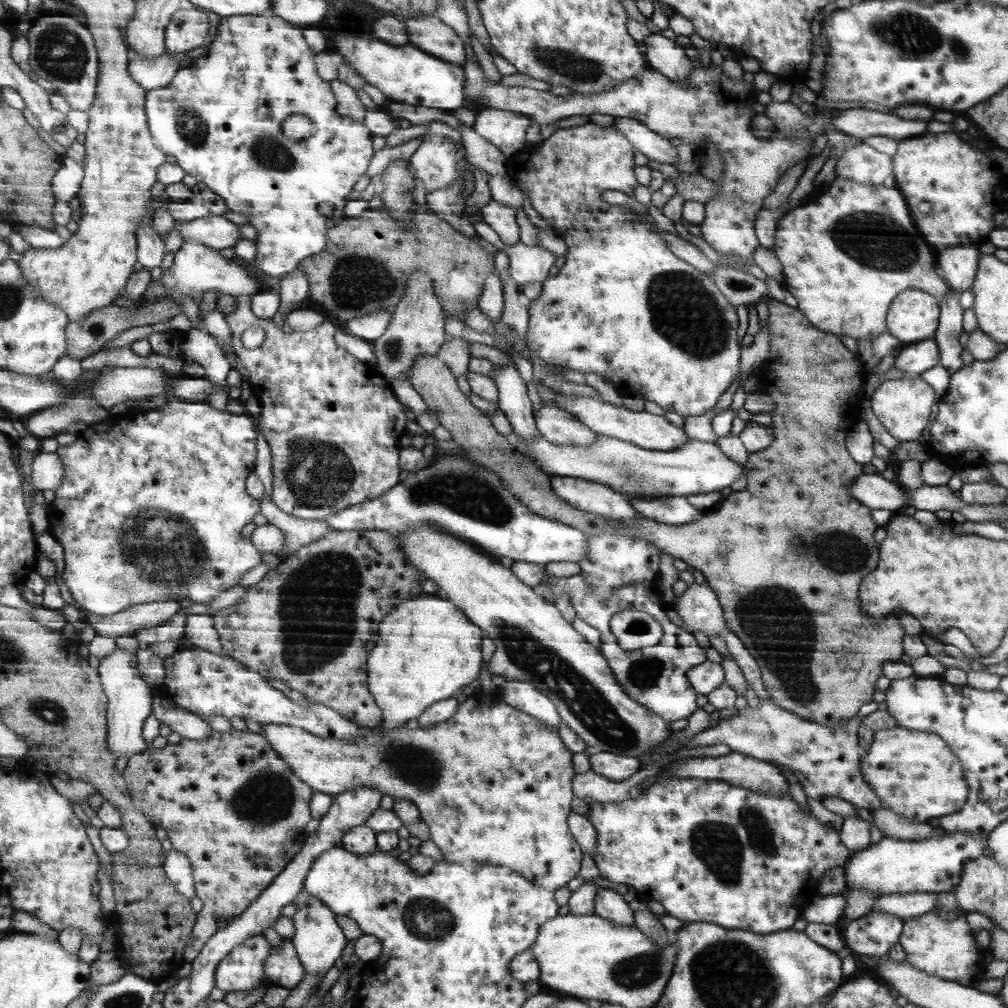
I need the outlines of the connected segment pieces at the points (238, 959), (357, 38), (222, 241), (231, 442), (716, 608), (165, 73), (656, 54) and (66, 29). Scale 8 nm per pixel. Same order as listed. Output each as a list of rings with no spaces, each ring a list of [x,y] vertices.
[[[264,935],[249,938],[234,948],[219,965],[216,986],[225,992],[249,992],[260,986],[273,984],[266,973],[267,959],[272,947]]]
[[[327,30],[333,50],[342,62],[357,71],[364,82],[375,86],[388,102],[410,104],[451,111],[466,105],[465,75],[461,65],[449,64],[409,44],[390,45],[365,33],[345,30]]]
[[[206,217],[187,223],[175,223],[175,227],[185,240],[197,240],[211,248],[223,250],[232,248],[241,239],[239,227],[231,220],[221,217]]]
[[[175,397],[169,398],[168,403],[156,409],[148,409],[143,412],[130,410],[130,412],[116,416],[111,415],[109,420],[87,427],[76,437],[77,439],[73,443],[66,447],[61,446],[56,451],[65,463],[66,473],[63,486],[56,490],[55,499],[49,506],[52,522],[49,533],[63,546],[65,567],[62,580],[82,613],[112,616],[138,604],[183,598],[207,605],[219,594],[239,585],[240,580],[243,580],[248,572],[262,564],[262,552],[253,544],[250,537],[243,536],[245,526],[251,524],[255,517],[262,512],[261,500],[247,494],[247,474],[249,473],[251,476],[253,472],[256,472],[258,457],[256,418],[246,412],[237,416],[228,411],[220,411],[209,403],[184,401]]]
[[[691,583],[672,608],[681,618],[686,632],[696,635],[702,642],[711,636],[721,636],[726,627],[725,615],[718,597],[709,585]]]
[[[130,50],[131,76],[147,90],[167,89],[182,69],[180,60],[166,55],[143,58]]]
[[[649,33],[643,44],[646,47],[647,64],[651,69],[662,73],[675,84],[686,82],[694,63],[674,39],[667,39],[660,33]]]
[[[43,13],[26,33],[30,45],[28,64],[39,80],[53,86],[72,110],[88,112],[98,91],[100,56],[90,28],[69,14]]]

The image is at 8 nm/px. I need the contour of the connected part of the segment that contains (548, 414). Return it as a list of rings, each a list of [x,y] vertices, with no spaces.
[[[545,401],[541,402],[541,406],[535,410],[533,416],[540,436],[551,444],[584,446],[595,439],[591,429],[580,424],[563,409]]]

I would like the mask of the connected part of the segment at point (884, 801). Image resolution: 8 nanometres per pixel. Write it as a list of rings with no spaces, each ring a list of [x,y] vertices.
[[[901,727],[879,729],[873,733],[867,753],[862,754],[861,771],[863,778],[874,789],[882,806],[899,813],[907,820],[927,823],[927,819],[956,813],[961,810],[969,794],[969,785],[963,780],[958,758],[951,754],[949,746],[939,736],[931,732],[921,732]]]

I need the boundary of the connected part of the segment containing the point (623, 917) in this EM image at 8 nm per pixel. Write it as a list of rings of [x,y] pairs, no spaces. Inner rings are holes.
[[[598,887],[595,893],[594,915],[623,926],[633,924],[633,912],[627,908],[625,900],[617,892],[607,888]]]

